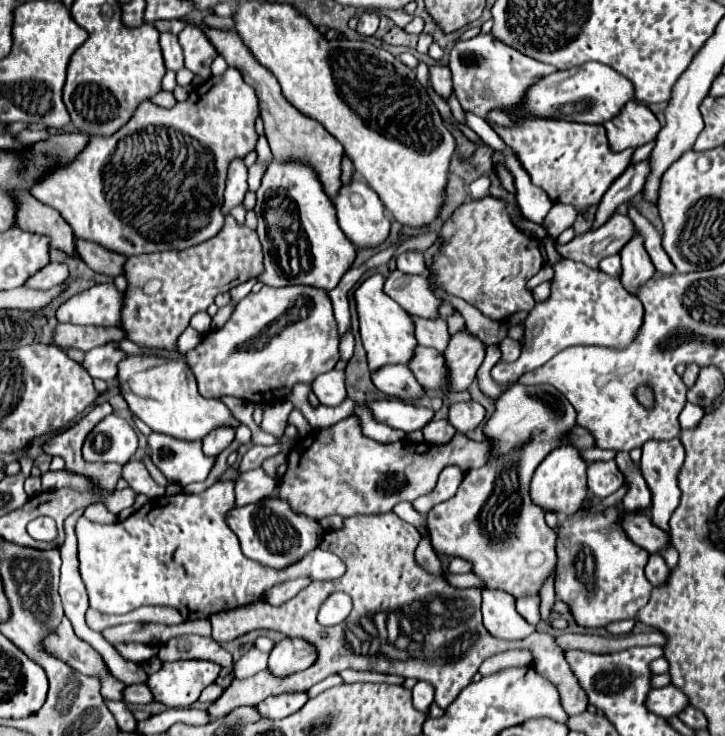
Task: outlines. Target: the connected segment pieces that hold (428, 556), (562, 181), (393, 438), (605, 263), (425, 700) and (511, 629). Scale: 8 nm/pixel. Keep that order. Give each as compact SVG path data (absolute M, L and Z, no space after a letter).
M427 536L421 538L421 542L419 542L417 550L415 550L415 560L417 560L417 564L425 572L429 572L429 574L441 574L441 560L435 554L435 550L431 546L431 540Z
M523 120L517 126L495 130L507 146L515 150L523 168L529 172L535 186L543 188L551 202L571 204L577 212L597 206L613 184L617 176L629 166L633 148L623 152L613 152L605 138L603 126L595 124L575 124L575 122L555 122L555 120Z
M359 404L355 408L355 414L361 418L361 426L363 426L363 434L375 442L399 442L399 440L405 440L405 432L403 430L395 430L395 428L389 428L389 426L383 426L379 422L375 422L369 414L369 410Z
M607 256L599 262L599 270L603 270L609 276L619 276L621 274L621 260L619 256Z
M417 682L413 686L413 706L415 706L415 710L429 714L431 704L433 704L433 686L429 682Z
M483 590L483 624L503 640L519 640L535 632L535 626L527 624L517 612L515 596L503 590Z

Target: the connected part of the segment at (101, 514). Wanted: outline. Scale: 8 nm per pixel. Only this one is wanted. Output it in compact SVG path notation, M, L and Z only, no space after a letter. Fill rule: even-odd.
M91 504L89 510L85 510L85 518L89 518L89 520L107 520L107 524L111 524L111 522L117 520L115 514L111 514L111 512L109 512L105 506L101 506L101 504Z

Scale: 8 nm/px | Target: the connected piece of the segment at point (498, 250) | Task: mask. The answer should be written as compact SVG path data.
M499 198L465 202L443 226L441 236L445 238L445 246L435 256L433 270L437 272L437 282L449 294L467 300L493 320L503 320L517 310L529 312L535 306L525 284L541 268L539 240L515 228Z

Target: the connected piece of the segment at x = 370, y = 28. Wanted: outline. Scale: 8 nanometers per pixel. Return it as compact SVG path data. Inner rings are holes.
M363 10L363 14L359 14L359 24L357 24L357 32L365 34L365 36L373 36L375 30L379 26L379 14L371 12L371 10Z

